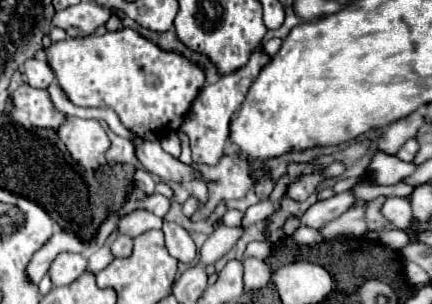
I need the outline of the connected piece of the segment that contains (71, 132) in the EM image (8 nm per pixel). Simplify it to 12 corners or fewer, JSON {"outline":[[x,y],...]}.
{"outline":[[65,117],[57,135],[83,169],[109,149],[95,119]]}

